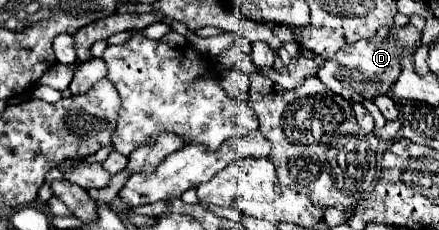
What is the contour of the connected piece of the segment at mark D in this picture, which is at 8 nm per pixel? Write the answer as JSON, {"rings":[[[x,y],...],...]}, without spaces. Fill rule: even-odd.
{"rings":[[[414,25],[380,27],[374,37],[362,39],[358,43],[352,43],[352,45],[346,45],[344,49],[340,49],[336,53],[336,57],[326,61],[326,65],[318,71],[318,77],[322,83],[326,83],[326,87],[330,87],[330,91],[340,93],[350,103],[360,103],[364,99],[372,101],[378,95],[388,95],[402,71],[402,59],[406,55],[412,57],[416,53],[418,39],[420,39],[420,31]],[[342,57],[346,57],[346,61]],[[356,59],[358,59],[358,63],[356,63]]]}

